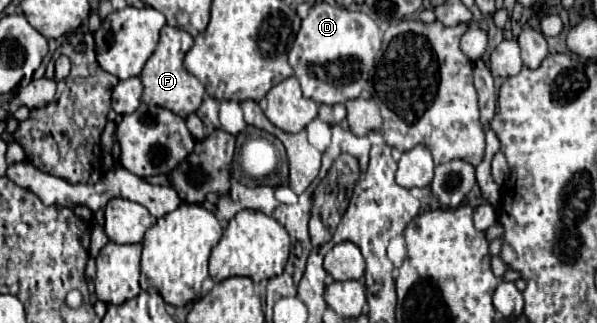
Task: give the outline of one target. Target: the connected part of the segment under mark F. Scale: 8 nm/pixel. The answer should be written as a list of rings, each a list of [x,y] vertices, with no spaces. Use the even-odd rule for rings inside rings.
[[[165,25],[161,29],[157,49],[147,59],[147,63],[139,75],[143,81],[143,101],[145,103],[161,105],[179,117],[187,117],[189,113],[199,109],[203,95],[205,95],[205,87],[201,85],[201,81],[195,75],[191,75],[183,67],[183,57],[191,49],[191,45],[193,45],[193,37],[187,31],[177,29],[177,27],[169,27],[169,25]]]

